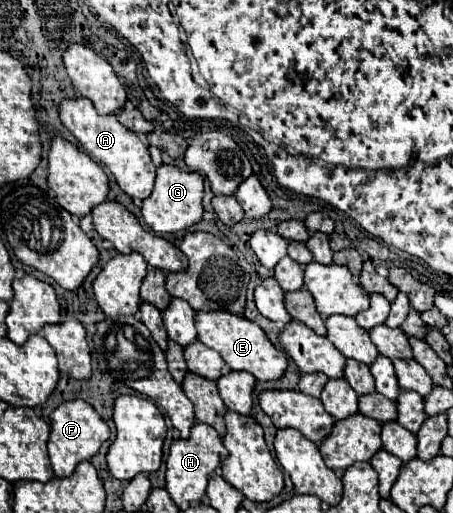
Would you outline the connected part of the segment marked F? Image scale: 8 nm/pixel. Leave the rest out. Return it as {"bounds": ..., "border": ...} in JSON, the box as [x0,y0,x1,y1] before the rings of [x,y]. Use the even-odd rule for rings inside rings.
{"bounds":[49,400,109,476],"border":[[[65,400],[51,414],[51,434],[49,434],[49,460],[55,470],[55,476],[69,476],[75,466],[83,460],[89,460],[99,452],[99,446],[109,438],[109,426],[95,412],[95,408],[83,400]]]}

